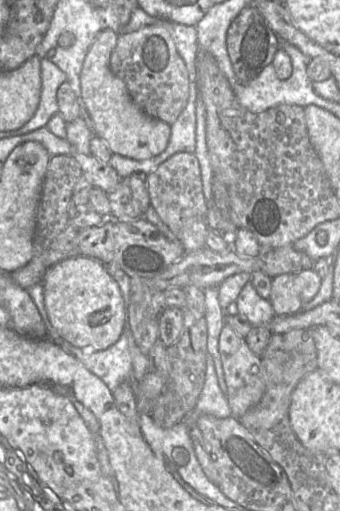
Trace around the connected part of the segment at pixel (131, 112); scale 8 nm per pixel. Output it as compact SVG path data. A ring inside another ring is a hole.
M105 29L93 41L81 70L81 97L93 121L96 135L104 140L112 154L147 160L165 150L171 125L144 113L132 100L126 84L111 71L110 57L117 40L118 33Z

